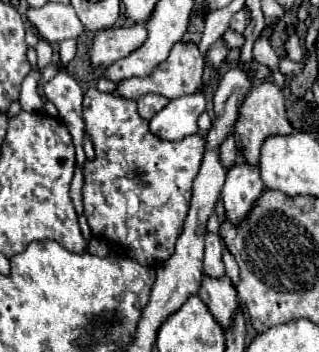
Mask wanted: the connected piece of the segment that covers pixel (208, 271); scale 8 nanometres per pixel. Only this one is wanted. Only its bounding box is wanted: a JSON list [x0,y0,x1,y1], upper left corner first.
[203,235,225,279]

